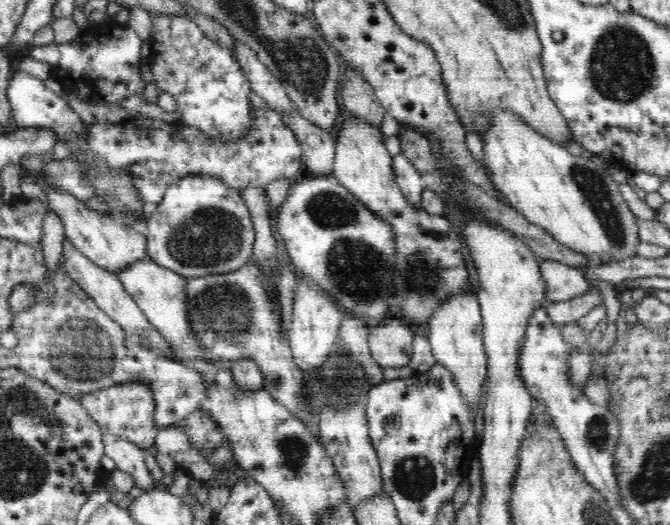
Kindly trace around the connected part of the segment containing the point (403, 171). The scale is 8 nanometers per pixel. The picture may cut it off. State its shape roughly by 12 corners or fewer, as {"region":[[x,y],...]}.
{"region":[[402,152],[392,156],[397,183],[414,209],[422,211],[425,182]]}

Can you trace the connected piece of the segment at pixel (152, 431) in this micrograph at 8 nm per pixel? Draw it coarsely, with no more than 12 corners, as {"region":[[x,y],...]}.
{"region":[[149,384],[78,398],[102,433],[147,452],[159,432]]}

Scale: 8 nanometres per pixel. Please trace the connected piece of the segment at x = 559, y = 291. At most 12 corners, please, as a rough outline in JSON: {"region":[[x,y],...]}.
{"region":[[542,259],[545,302],[566,302],[591,287],[580,268]]}

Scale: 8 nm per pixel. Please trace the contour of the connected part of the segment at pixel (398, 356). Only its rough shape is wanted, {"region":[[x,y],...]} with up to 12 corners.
{"region":[[402,318],[370,326],[376,364],[406,368],[414,332]]}

